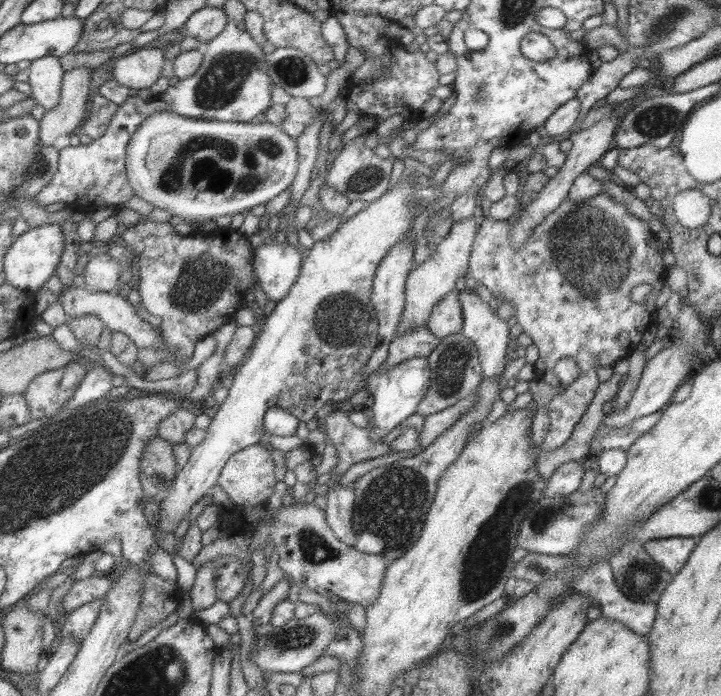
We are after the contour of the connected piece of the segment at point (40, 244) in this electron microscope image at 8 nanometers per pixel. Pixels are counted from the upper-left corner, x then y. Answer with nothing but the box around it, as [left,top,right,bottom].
[3,224,63,291]

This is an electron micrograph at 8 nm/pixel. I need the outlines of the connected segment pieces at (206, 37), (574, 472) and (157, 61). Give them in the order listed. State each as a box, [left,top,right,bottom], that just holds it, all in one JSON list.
[[183,6,227,43],[543,460,583,497],[113,48,163,89]]

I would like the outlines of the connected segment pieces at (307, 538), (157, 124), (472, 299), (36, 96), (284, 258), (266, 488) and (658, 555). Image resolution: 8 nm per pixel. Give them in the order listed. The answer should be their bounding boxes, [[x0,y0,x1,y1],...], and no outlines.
[[249,502,389,608],[126,110,297,224],[458,290,509,378],[28,56,64,111],[253,239,301,302],[217,444,273,511],[642,537,695,575]]

